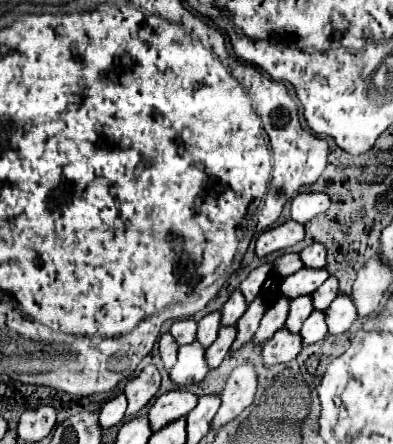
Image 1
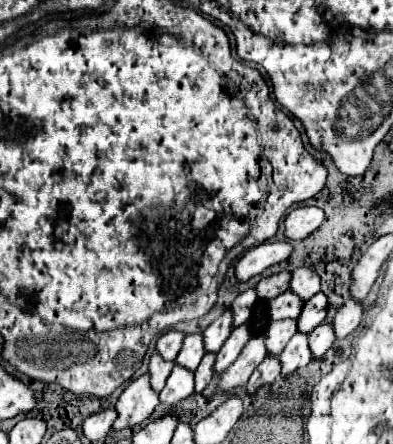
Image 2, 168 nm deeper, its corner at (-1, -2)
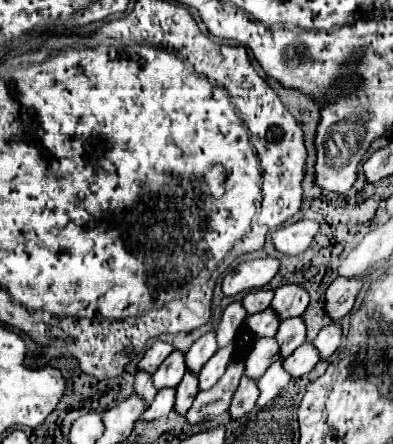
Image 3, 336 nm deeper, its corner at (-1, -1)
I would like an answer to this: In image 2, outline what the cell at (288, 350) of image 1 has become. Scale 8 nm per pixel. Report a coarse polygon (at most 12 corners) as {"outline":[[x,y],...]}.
{"outline":[[271,354],[255,368],[247,382],[249,394],[273,384],[281,374],[281,360]]}

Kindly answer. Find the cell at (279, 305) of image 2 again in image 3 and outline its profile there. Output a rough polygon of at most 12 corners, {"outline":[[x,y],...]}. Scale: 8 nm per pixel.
{"outline":[[273,309],[245,319],[247,329],[257,337],[273,337],[279,319]]}

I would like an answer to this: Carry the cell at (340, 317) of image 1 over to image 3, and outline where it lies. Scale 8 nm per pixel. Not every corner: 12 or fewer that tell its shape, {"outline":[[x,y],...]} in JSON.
{"outline":[[311,343],[283,361],[293,379],[307,375],[319,361]]}

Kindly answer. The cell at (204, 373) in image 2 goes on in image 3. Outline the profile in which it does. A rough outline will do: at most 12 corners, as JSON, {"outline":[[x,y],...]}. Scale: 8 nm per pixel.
{"outline":[[197,375],[177,385],[175,413],[185,415],[197,395]]}

